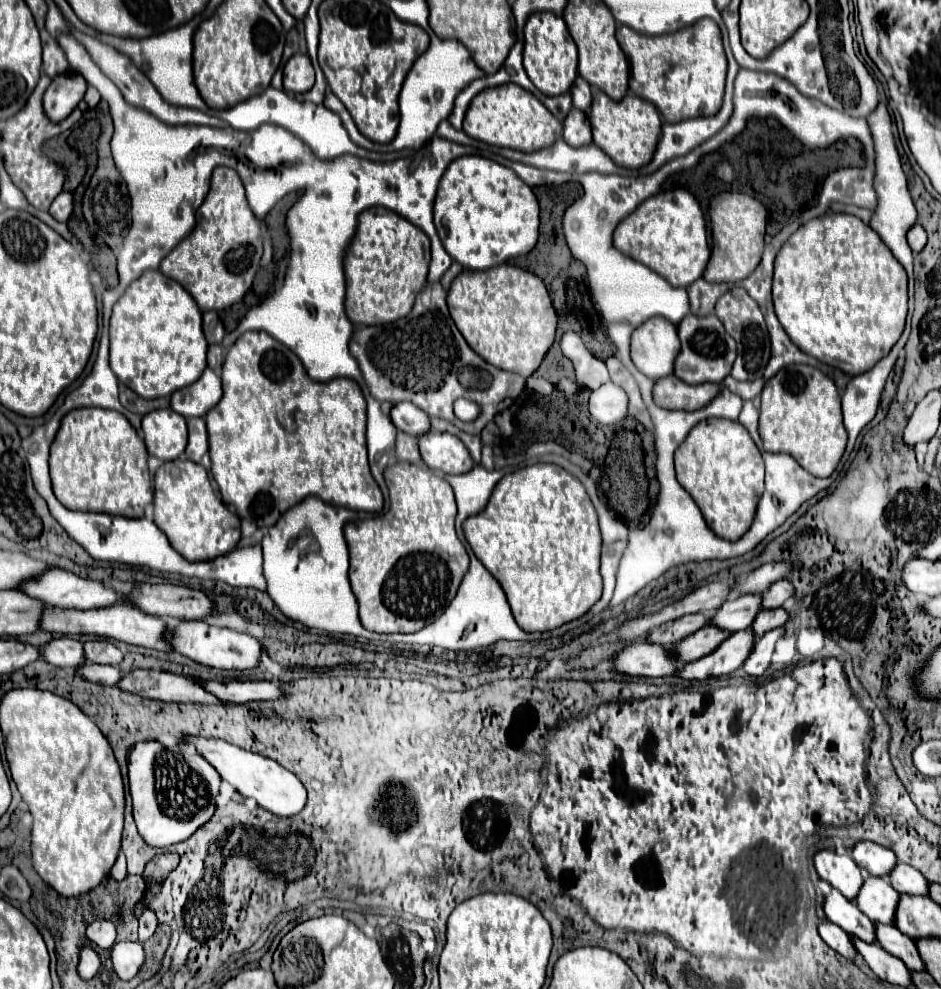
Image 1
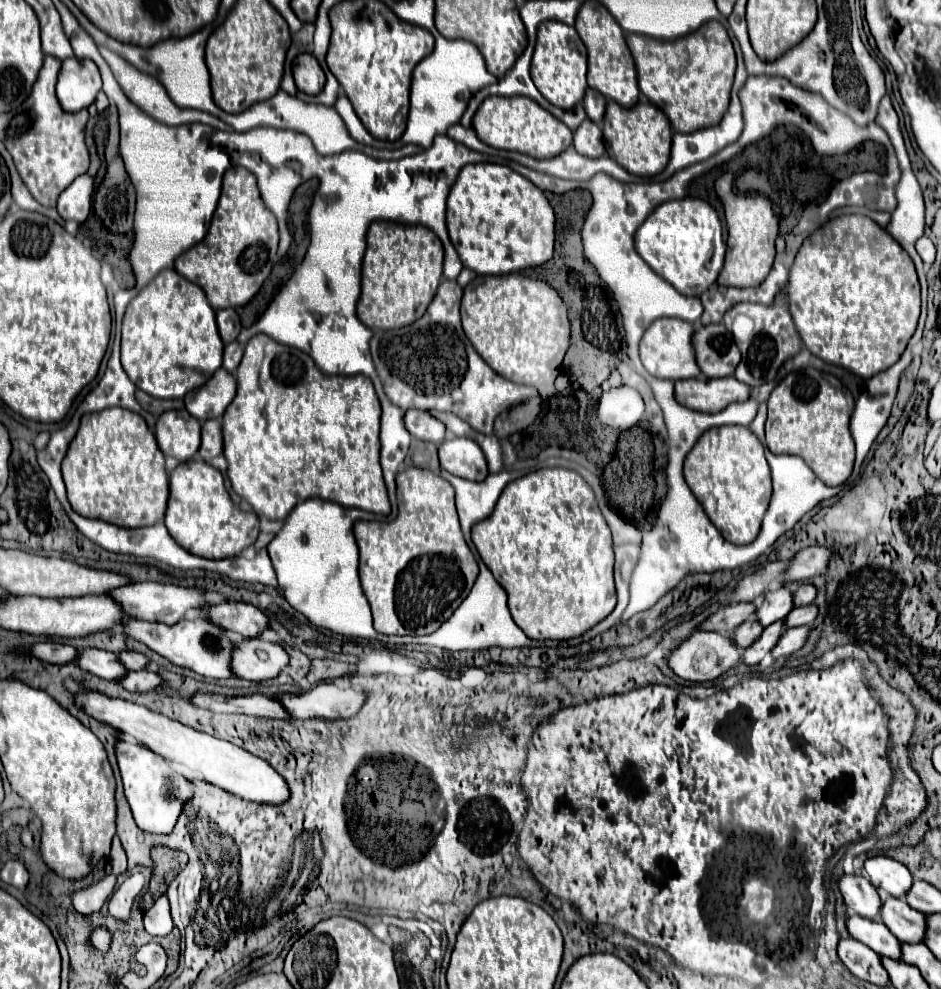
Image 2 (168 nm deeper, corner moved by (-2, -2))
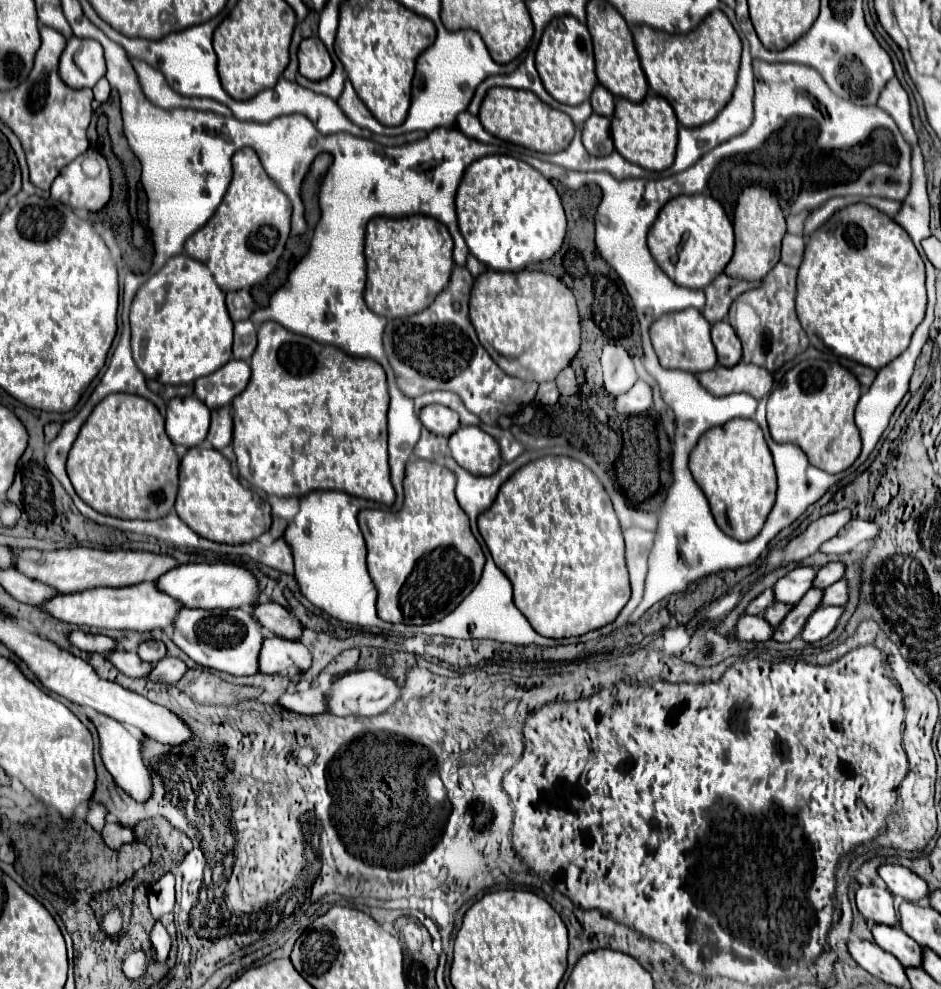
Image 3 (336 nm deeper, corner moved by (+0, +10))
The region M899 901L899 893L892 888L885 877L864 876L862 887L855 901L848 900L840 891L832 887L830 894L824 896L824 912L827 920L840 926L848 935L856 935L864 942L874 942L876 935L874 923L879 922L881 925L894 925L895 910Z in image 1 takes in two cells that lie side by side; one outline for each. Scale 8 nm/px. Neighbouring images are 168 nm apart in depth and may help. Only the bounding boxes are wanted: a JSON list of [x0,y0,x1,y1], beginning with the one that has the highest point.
[[855,876,899,925],[824,887,876,942]]

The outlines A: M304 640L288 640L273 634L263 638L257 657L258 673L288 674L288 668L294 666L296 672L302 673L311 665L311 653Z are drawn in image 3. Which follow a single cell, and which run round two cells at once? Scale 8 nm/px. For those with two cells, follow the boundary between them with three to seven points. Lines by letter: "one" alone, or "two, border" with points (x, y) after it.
A: one

